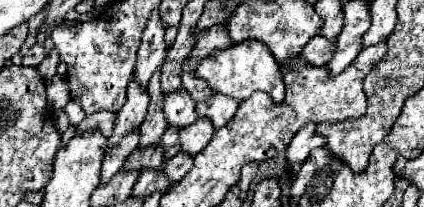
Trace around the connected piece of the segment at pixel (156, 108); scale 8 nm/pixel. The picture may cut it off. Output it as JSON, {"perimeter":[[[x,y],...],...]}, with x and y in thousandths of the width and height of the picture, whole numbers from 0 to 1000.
{"perimeter":[[[377,338],[368,348],[368,367],[358,367],[344,435],[349,435],[349,464],[354,464],[354,512],[349,512],[344,570],[330,609],[330,715],[349,715],[349,705],[373,696],[377,657],[396,618],[387,599],[387,541],[382,541],[387,464],[377,464]]]}

